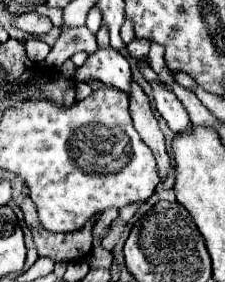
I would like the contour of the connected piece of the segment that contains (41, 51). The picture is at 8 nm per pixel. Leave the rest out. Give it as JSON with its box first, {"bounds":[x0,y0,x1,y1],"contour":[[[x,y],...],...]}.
{"bounds":[25,37,51,63],"contour":[[[35,37],[25,41],[25,49],[27,49],[27,57],[29,57],[33,63],[43,63],[45,57],[49,55],[49,51],[51,51],[51,47],[49,47],[45,41],[35,39]]]}

